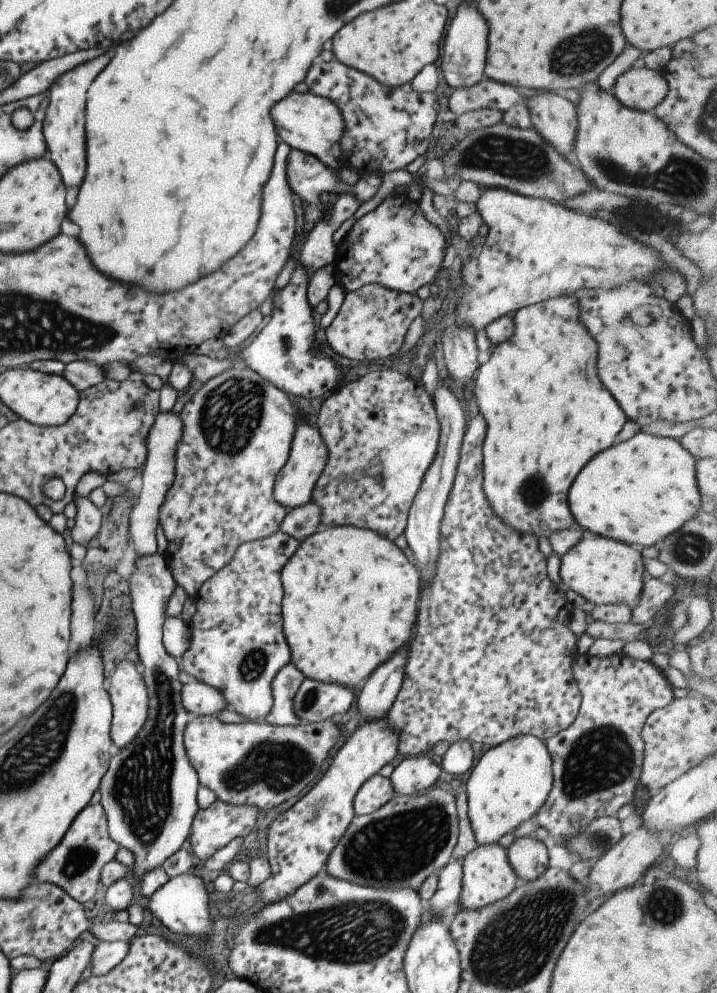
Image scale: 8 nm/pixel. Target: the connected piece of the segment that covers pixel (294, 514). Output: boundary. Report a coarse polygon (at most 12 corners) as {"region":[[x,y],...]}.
{"region":[[310,502],[292,508],[282,532],[303,541],[321,528],[322,512]]}

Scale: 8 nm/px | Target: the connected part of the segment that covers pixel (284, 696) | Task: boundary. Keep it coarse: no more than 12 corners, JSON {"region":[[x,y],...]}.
{"region":[[292,661],[271,682],[273,705],[266,723],[302,723],[294,696],[304,674]]}

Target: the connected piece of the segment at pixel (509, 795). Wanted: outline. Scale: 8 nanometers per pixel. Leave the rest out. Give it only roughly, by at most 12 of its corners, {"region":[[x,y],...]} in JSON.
{"region":[[518,735],[466,778],[476,842],[534,820],[553,784],[546,742]]}

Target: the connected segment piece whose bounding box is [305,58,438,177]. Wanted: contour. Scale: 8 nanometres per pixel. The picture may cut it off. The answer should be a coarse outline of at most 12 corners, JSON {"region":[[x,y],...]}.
{"region":[[334,58],[306,74],[344,118],[342,167],[405,169],[425,154],[436,92],[384,86]]}

